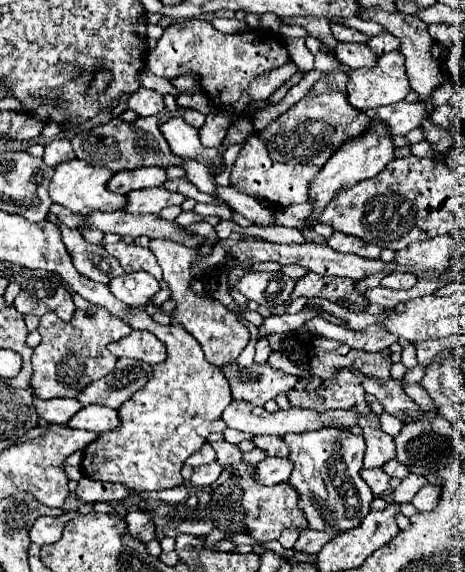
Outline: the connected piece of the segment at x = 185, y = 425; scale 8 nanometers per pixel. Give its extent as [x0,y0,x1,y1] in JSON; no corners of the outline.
[81,312,231,492]

